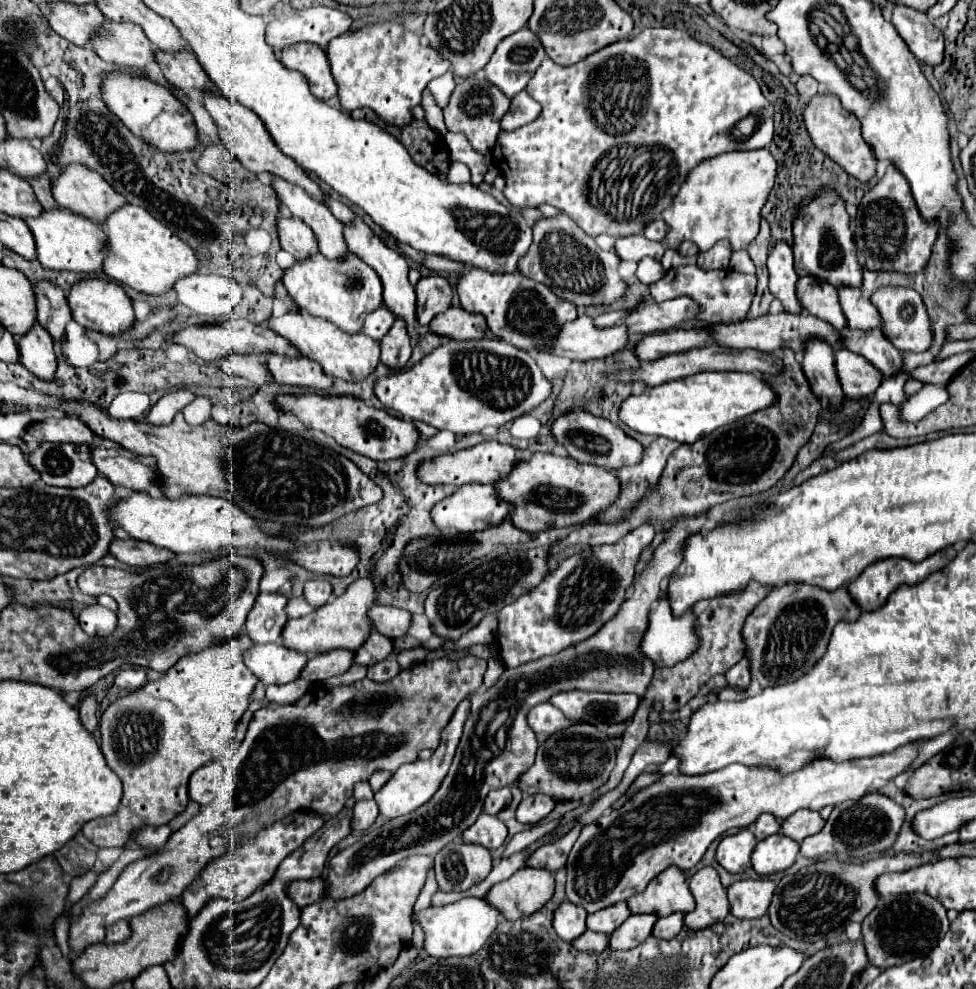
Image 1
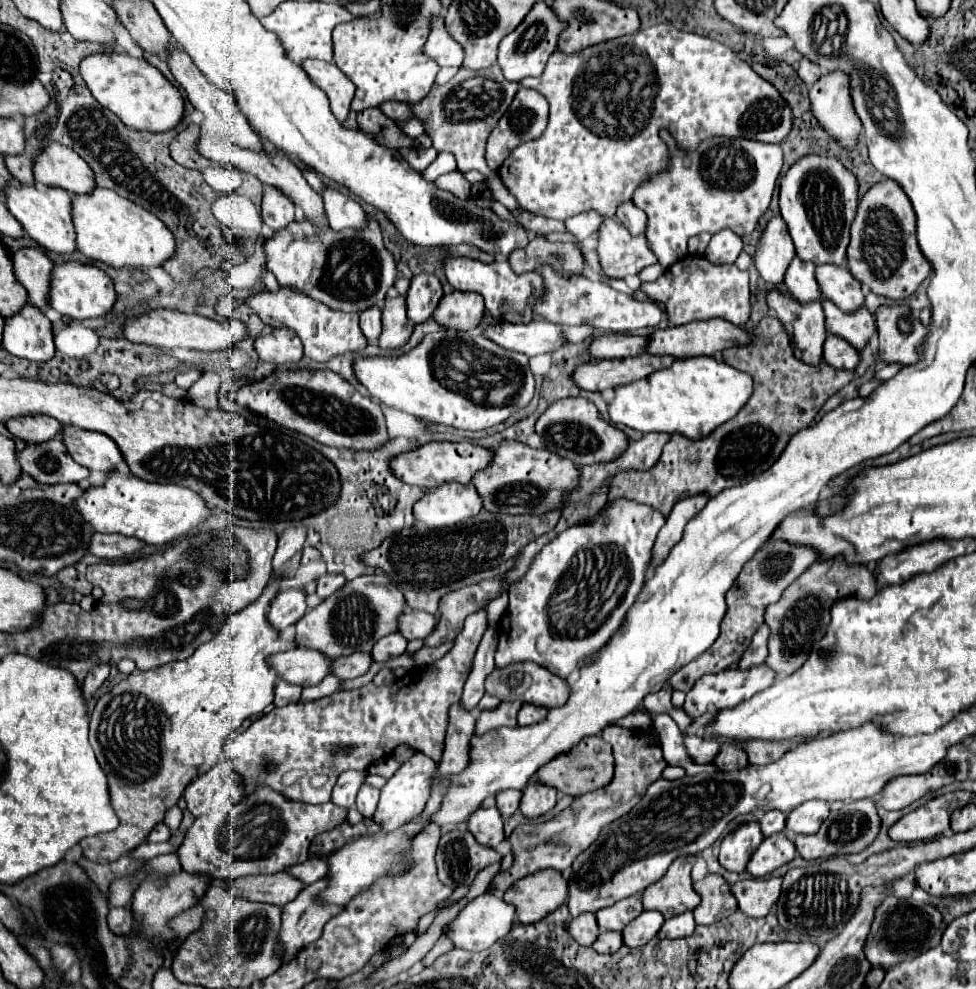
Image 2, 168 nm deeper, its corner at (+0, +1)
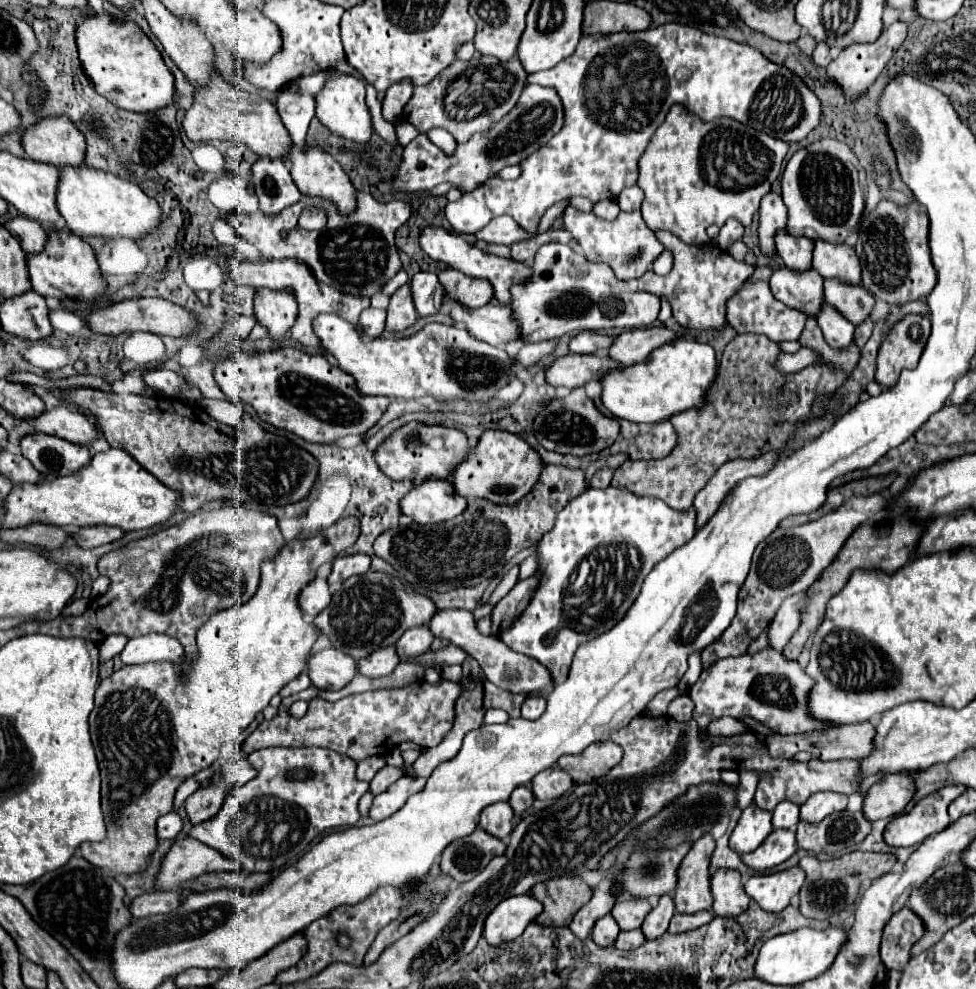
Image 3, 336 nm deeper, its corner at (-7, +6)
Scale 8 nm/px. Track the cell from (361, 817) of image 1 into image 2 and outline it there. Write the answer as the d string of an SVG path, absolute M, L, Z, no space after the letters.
M363 785L357 795L357 809L365 819L371 819L375 813L375 807L379 803L379 789L373 789L369 785Z

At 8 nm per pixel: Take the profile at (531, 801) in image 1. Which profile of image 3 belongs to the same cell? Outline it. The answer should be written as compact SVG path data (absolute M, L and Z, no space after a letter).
M554 766L550 770L542 770L542 774L534 778L532 790L538 800L552 800L552 798L560 798L572 784L574 784L572 778L558 766Z

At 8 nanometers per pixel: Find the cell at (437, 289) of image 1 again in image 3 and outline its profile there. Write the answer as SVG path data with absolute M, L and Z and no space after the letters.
M418 272L412 278L412 298L418 316L432 316L440 310L444 298L444 286L432 272Z

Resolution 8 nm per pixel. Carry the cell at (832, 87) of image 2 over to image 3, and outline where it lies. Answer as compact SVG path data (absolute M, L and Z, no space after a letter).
M894 22L892 26L884 28L882 34L878 36L876 42L870 44L852 44L848 48L844 48L838 58L834 58L828 64L828 74L838 82L838 86L842 86L846 98L858 98L858 94L864 94L870 86L870 82L874 82L878 78L878 74L884 70L884 66L888 64L888 60L896 54L896 50L902 46L902 42L908 36L908 24L904 22Z

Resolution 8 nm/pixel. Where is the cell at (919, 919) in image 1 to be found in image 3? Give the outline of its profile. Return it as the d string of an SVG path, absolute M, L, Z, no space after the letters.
M904 906L898 910L884 926L882 934L882 962L888 970L904 970L904 966L910 960L910 948L916 940L920 940L924 934L922 920Z

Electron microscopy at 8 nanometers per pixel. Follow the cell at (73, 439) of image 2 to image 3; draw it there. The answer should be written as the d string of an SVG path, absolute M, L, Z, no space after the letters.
M62 404L56 408L46 408L42 414L38 414L38 418L30 418L28 422L34 426L36 432L58 436L74 444L86 444L96 440L94 424L78 410Z

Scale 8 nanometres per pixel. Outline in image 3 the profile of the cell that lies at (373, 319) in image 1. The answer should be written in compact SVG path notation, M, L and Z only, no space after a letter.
M366 308L360 314L360 328L366 336L378 338L384 334L384 322L386 322L386 310L384 308Z

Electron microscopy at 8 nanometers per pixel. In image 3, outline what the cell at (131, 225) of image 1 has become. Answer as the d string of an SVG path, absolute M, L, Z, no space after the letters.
M90 166L60 168L56 206L68 228L78 236L124 236L130 240L140 240L160 224L158 202L146 196L138 184Z

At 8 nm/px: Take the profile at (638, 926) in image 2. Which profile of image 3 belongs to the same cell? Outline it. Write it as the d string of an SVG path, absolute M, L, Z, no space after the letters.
M662 896L658 906L652 908L652 912L646 916L642 924L642 932L646 934L646 940L660 938L668 930L672 916L674 916L674 900L672 896Z

